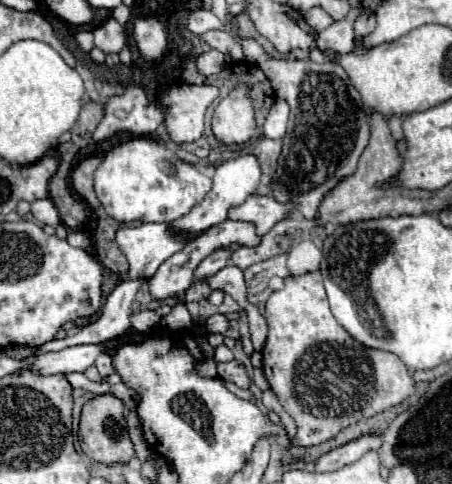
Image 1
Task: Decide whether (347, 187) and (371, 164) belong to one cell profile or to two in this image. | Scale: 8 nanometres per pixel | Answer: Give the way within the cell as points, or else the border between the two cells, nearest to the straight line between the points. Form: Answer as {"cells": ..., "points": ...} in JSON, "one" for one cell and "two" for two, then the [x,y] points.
{"cells":"one","points":[[360,175]]}

